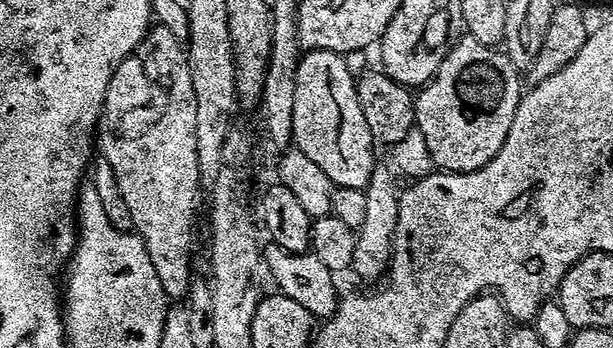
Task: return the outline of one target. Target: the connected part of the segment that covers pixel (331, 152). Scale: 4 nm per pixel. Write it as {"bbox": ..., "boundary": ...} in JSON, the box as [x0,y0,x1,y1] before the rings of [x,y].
{"bbox":[292,50,374,188],"boundary":[[[305,50],[296,65],[296,84],[294,85],[294,129],[292,142],[295,150],[306,153],[330,177],[337,187],[365,188],[372,179],[372,147],[374,140],[362,117],[362,105],[358,101],[354,71],[348,68],[349,60],[333,51]]]}

